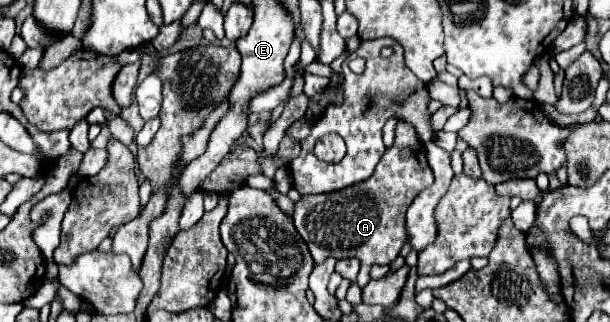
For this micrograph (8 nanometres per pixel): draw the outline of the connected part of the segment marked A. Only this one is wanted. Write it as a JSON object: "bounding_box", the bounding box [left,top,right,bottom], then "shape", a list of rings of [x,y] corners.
{"bounding_box":[293,123,433,277],"shape":[[[397,123],[393,147],[385,151],[379,167],[363,185],[353,185],[339,193],[305,195],[295,203],[293,223],[315,263],[323,263],[327,257],[357,257],[361,261],[363,277],[367,277],[371,265],[389,265],[399,255],[407,241],[405,211],[431,181],[433,173],[425,157],[425,147],[415,137],[415,129],[407,123]]]}

